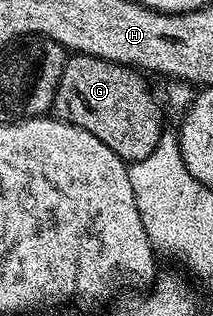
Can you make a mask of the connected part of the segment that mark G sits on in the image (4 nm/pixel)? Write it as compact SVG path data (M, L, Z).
M72 53L63 65L55 93L54 117L85 128L85 132L93 132L101 144L109 144L109 148L128 164L145 160L145 156L157 148L165 126L163 110L141 75L138 69L122 66L119 62Z

